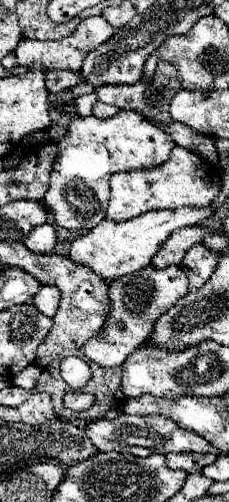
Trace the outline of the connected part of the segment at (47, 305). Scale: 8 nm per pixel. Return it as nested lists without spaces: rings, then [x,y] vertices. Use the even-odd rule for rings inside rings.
[[[43,286],[35,296],[33,296],[33,304],[49,318],[55,316],[57,308],[59,308],[59,292],[57,286]]]

